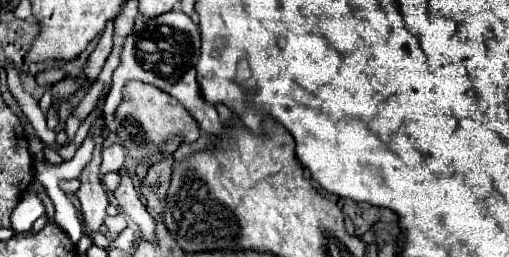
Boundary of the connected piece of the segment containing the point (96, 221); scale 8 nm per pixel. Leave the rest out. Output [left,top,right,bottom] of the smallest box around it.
[76,132,108,238]

